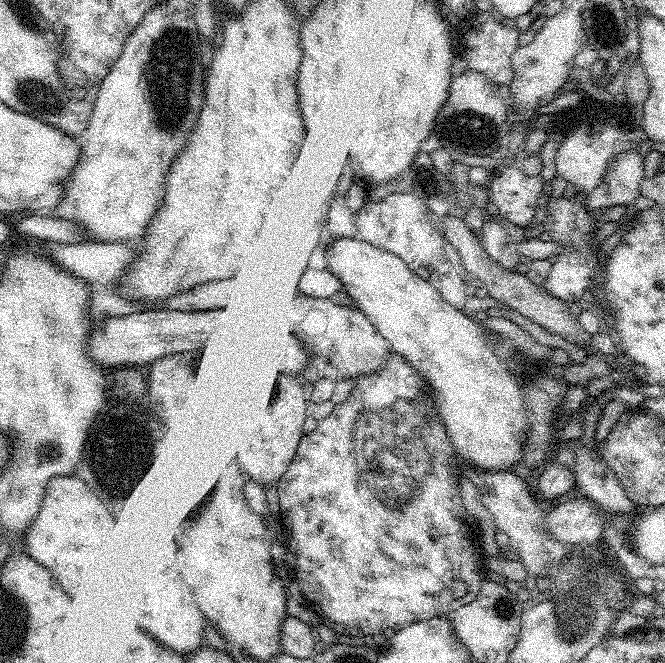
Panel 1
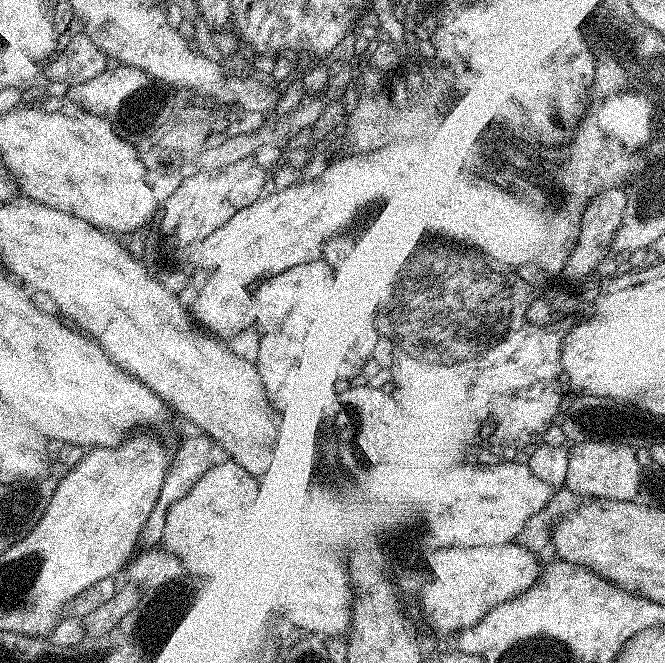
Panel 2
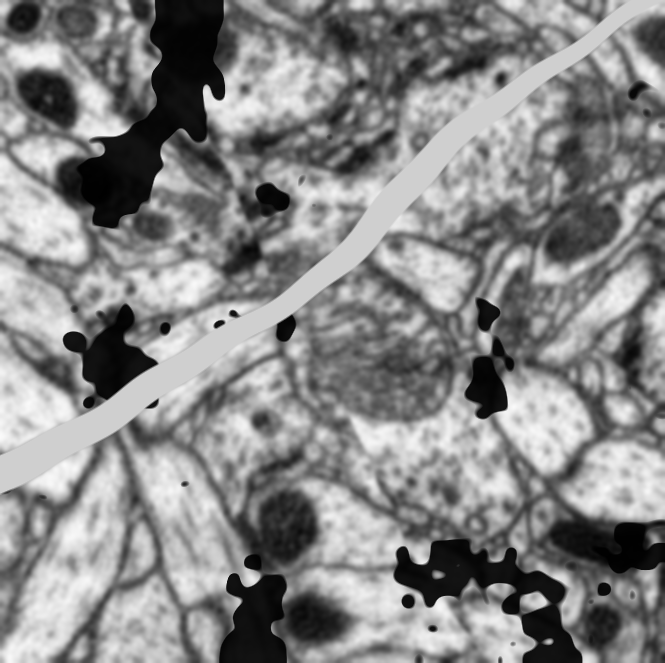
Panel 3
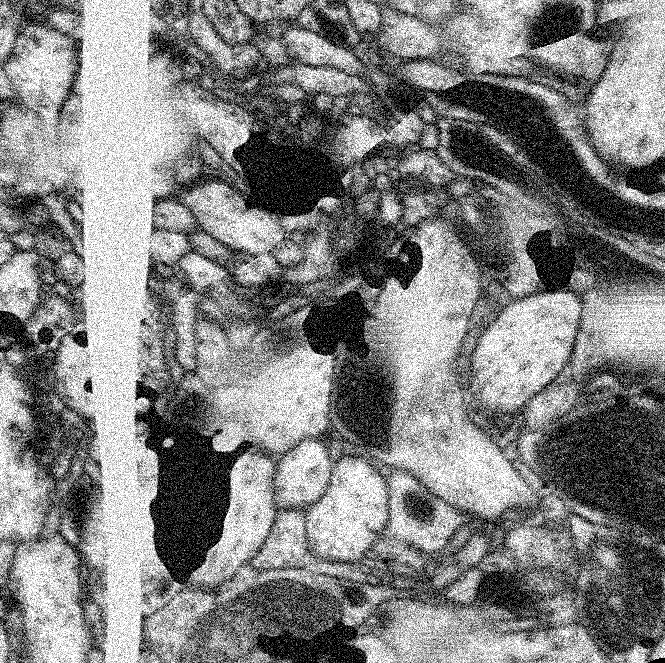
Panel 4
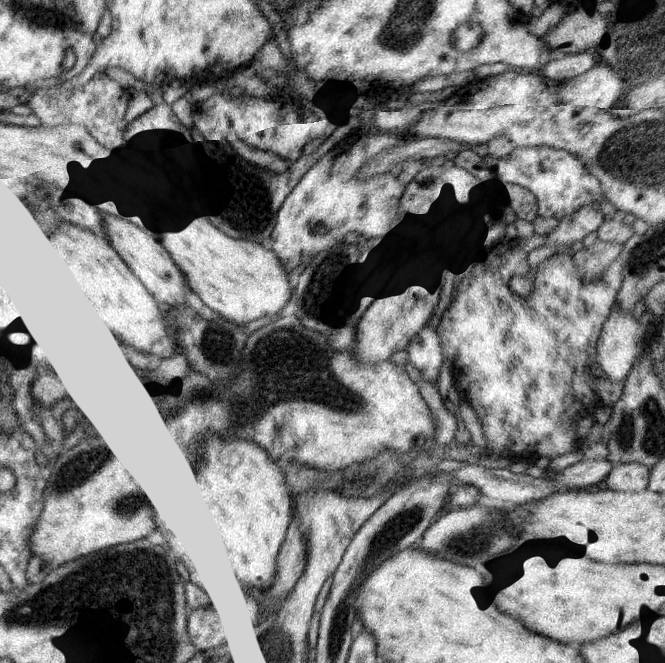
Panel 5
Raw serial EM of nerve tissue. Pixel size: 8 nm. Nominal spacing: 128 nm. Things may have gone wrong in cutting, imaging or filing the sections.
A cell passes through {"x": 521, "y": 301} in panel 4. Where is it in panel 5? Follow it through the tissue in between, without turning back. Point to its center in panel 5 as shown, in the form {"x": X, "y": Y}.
{"x": 249, "y": 513}

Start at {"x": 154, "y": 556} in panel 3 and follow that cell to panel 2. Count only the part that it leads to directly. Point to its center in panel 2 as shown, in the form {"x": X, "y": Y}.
{"x": 193, "y": 463}

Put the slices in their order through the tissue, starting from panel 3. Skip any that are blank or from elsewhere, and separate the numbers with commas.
3, 2, 1, 5, 4

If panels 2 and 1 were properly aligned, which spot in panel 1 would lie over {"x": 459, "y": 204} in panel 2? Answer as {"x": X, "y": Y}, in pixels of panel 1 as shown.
{"x": 489, "y": 397}

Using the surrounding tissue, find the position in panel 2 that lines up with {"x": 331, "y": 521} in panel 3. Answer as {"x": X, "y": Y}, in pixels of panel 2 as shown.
{"x": 381, "y": 426}

